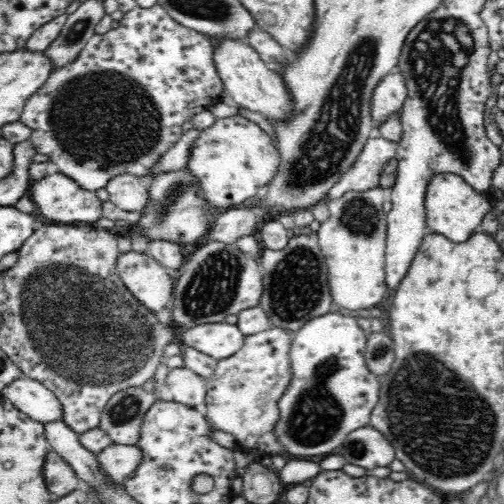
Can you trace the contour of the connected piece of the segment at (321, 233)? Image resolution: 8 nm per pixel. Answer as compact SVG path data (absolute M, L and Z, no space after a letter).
M380 186L366 191L345 192L335 201L328 202L330 216L320 225L317 232L318 246L328 265L328 280L334 304L349 311L384 306L388 297L385 279L385 248L387 241L387 215L384 213L384 201L389 198L386 188Z

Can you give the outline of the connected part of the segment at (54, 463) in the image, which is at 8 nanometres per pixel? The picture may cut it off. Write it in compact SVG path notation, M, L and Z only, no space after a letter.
M52 450L46 455L43 475L48 490L59 497L70 494L80 482L76 471L65 461L65 458Z

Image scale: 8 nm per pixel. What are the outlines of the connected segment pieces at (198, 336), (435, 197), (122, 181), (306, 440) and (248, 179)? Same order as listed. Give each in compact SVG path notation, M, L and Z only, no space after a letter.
M220 322L213 324L198 324L197 326L179 332L180 344L194 347L194 349L202 351L202 354L206 356L210 355L210 358L214 358L216 362L236 354L236 352L242 348L244 340L245 336L236 325Z
M458 174L435 175L428 184L425 194L425 211L429 232L443 234L452 242L464 242L477 230L486 212L494 211L487 194L478 192L466 179Z
M132 174L114 176L105 188L108 191L109 200L123 211L136 212L147 206L148 186L143 179Z
M329 312L312 318L294 334L291 344L293 377L287 393L279 402L281 416L275 426L275 435L282 443L287 456L327 456L335 453L348 434L370 424L371 414L379 401L380 381L370 372L365 359L366 334L355 318Z
M239 115L220 118L208 128L201 130L198 138L192 142L186 169L198 180L198 197L204 199L206 205L225 209L239 207L242 202L254 201L271 182L278 170L278 149L260 125Z

